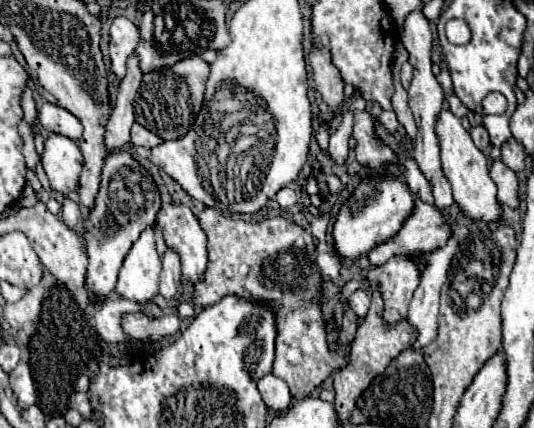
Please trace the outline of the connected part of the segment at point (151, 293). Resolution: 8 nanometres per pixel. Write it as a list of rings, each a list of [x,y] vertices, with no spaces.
[[[147,228],[133,243],[131,251],[123,261],[115,293],[145,305],[157,295],[161,270],[161,257],[157,253],[155,233],[152,228]]]

